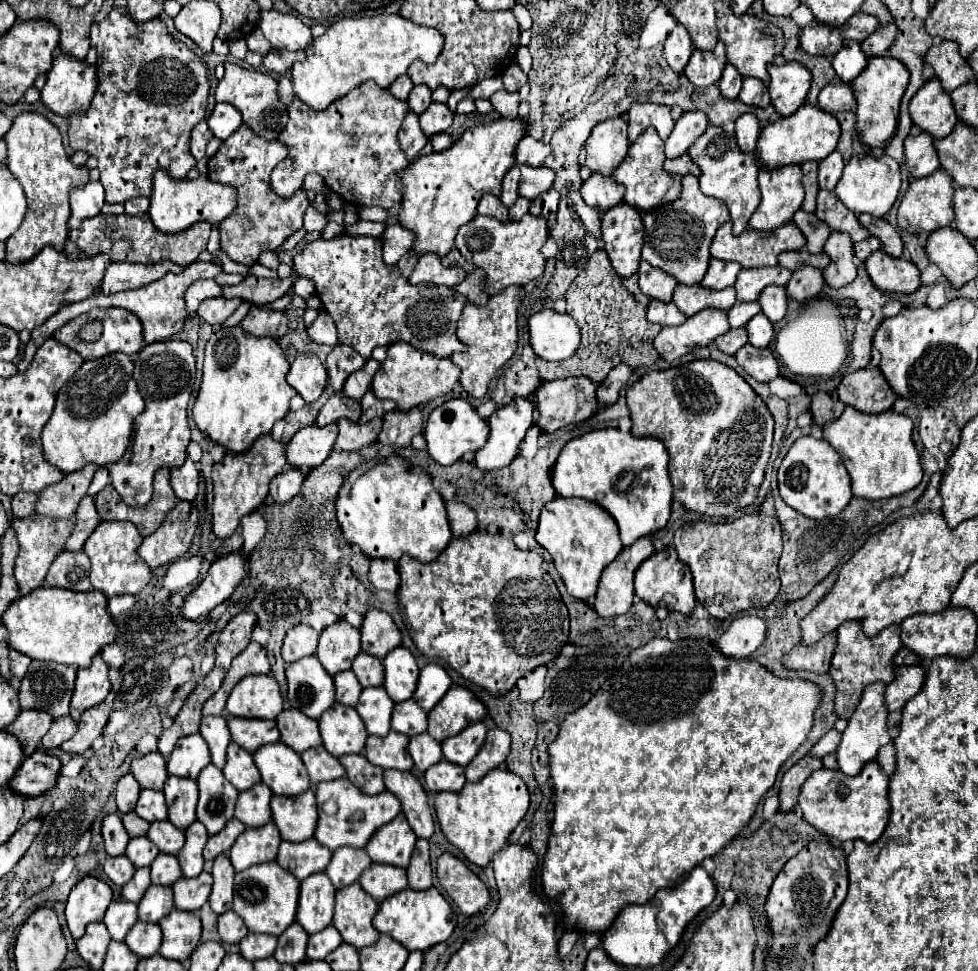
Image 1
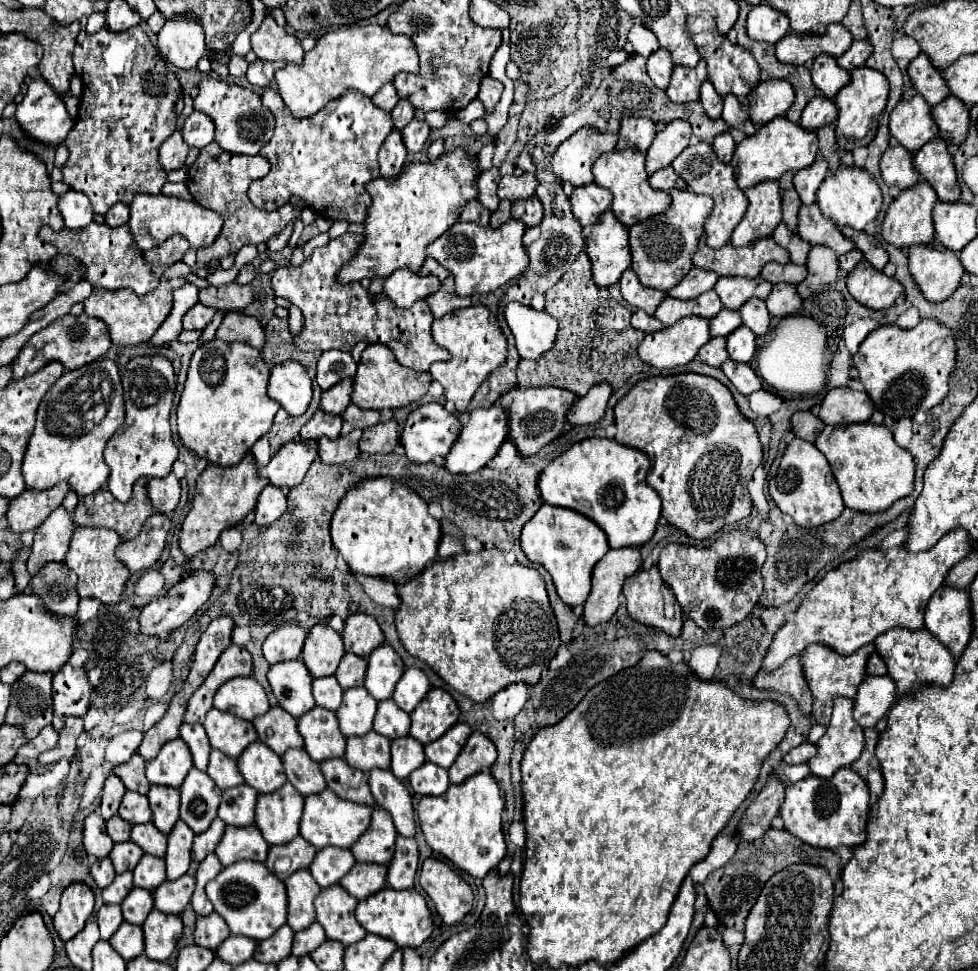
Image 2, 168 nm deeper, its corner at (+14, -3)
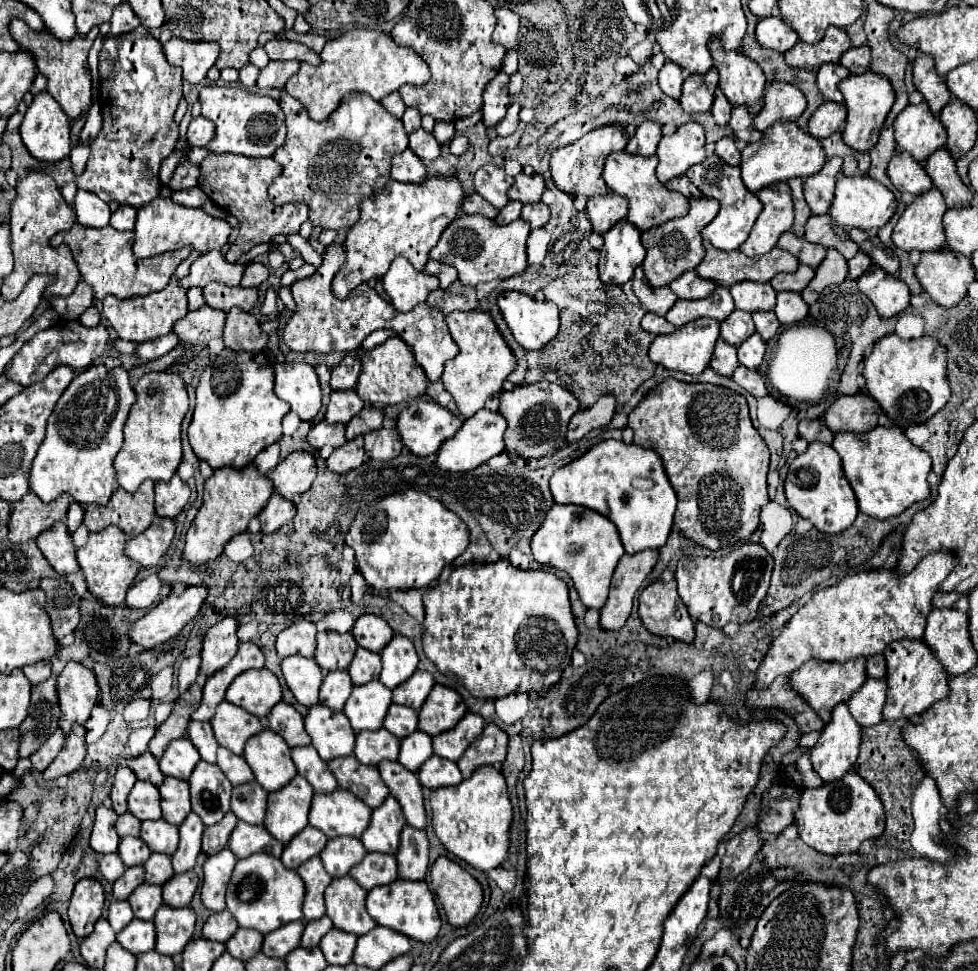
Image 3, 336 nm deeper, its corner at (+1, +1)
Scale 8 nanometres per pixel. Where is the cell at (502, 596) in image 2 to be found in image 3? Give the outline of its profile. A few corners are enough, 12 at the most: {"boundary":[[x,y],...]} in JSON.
{"boundary":[[506,558],[426,588],[424,654],[476,698],[570,666],[568,586]]}

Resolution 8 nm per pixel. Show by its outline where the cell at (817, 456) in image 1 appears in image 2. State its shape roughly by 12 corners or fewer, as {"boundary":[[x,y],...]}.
{"boundary":[[793,438],[769,494],[797,526],[843,512],[827,458]]}

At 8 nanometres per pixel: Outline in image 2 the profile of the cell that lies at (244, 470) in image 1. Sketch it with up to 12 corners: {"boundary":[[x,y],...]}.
{"boundary":[[251,454],[209,464],[181,524],[193,558],[255,508],[267,482]]}

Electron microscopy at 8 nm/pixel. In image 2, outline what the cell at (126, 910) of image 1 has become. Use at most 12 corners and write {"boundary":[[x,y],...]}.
{"boundary":[[103,904],[97,912],[101,940],[109,940],[123,922],[121,908]]}

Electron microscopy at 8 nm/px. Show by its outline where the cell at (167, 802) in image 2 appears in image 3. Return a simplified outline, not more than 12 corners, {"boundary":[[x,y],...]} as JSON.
{"boundary":[[164,778],[162,818],[174,826],[190,814],[188,782]]}

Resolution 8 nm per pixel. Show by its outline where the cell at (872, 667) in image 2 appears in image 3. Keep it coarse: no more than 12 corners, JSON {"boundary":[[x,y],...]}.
{"boundary":[[884,654],[866,660],[866,672],[872,678],[886,676]]}

